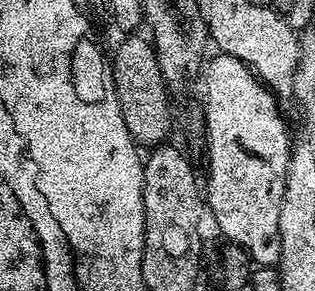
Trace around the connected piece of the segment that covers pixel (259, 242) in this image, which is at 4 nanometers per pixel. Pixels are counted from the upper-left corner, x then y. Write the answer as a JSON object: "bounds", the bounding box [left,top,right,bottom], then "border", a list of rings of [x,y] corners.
{"bounds":[202,52,292,266],"border":[[[217,52],[216,58],[209,60],[206,65],[204,77],[204,113],[202,120],[206,130],[206,142],[208,141],[208,181],[206,177],[206,205],[210,210],[210,217],[216,220],[216,225],[225,233],[227,240],[231,244],[242,247],[248,253],[249,258],[257,266],[271,265],[279,266],[280,256],[282,255],[282,243],[278,235],[278,207],[282,203],[284,194],[284,184],[286,183],[286,171],[288,170],[288,158],[292,155],[292,146],[290,144],[290,133],[288,137],[288,125],[284,122],[284,117],[280,114],[280,105],[278,97],[273,93],[263,81],[244,62],[231,57],[229,54]]]}

